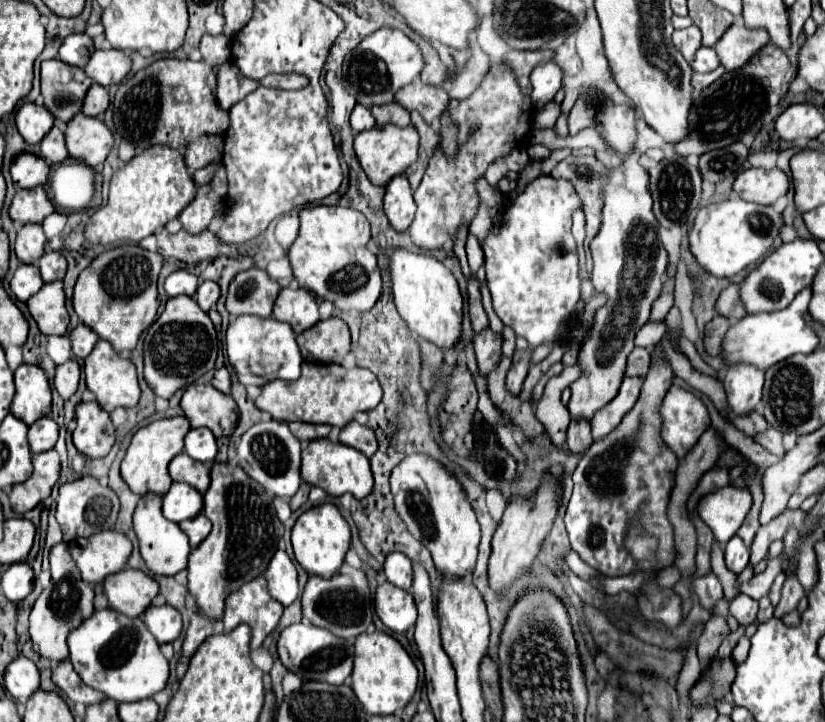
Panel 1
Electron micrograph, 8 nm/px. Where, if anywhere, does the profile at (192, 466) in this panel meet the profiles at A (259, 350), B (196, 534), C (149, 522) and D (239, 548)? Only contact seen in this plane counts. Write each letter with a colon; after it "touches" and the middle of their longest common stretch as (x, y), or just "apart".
A: apart
B: apart
C: apart
D: touches (210, 478)

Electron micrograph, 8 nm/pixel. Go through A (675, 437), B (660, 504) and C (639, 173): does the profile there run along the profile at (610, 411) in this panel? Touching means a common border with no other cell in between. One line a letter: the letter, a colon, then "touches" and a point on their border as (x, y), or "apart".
A: apart
B: touches (625, 414)
C: touches (609, 400)

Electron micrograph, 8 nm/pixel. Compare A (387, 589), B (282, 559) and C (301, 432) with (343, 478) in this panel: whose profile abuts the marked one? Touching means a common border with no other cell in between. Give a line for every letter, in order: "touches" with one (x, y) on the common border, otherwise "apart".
A: apart
B: apart
C: touches (314, 439)

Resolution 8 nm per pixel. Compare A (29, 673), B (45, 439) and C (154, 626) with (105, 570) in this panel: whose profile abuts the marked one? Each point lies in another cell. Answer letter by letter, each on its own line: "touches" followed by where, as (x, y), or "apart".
A: apart
B: apart
C: apart

